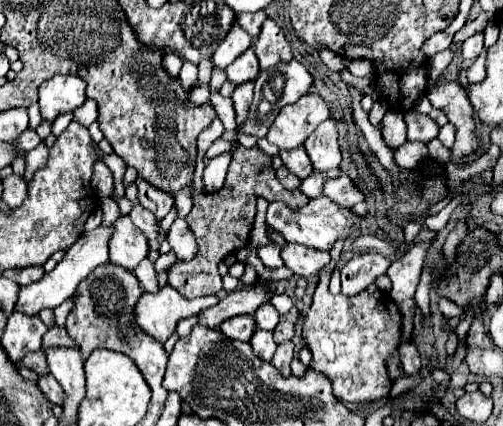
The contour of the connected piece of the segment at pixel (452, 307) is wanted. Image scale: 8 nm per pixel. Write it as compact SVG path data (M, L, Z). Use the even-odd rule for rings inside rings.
M446 298L439 301L439 310L446 318L460 317L464 310Z

